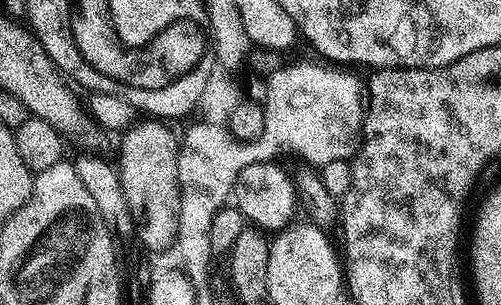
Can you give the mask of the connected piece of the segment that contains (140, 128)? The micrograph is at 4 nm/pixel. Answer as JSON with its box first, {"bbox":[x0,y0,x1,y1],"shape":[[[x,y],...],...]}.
{"bbox":[115,120,181,250],"shape":[[[161,120],[134,121],[128,130],[120,135],[121,151],[115,157],[117,174],[123,184],[123,196],[127,200],[127,208],[133,217],[135,238],[138,238],[149,250],[174,249],[179,232],[179,216],[181,215],[181,189],[179,188],[179,164],[177,163],[178,135],[168,130]]]}

